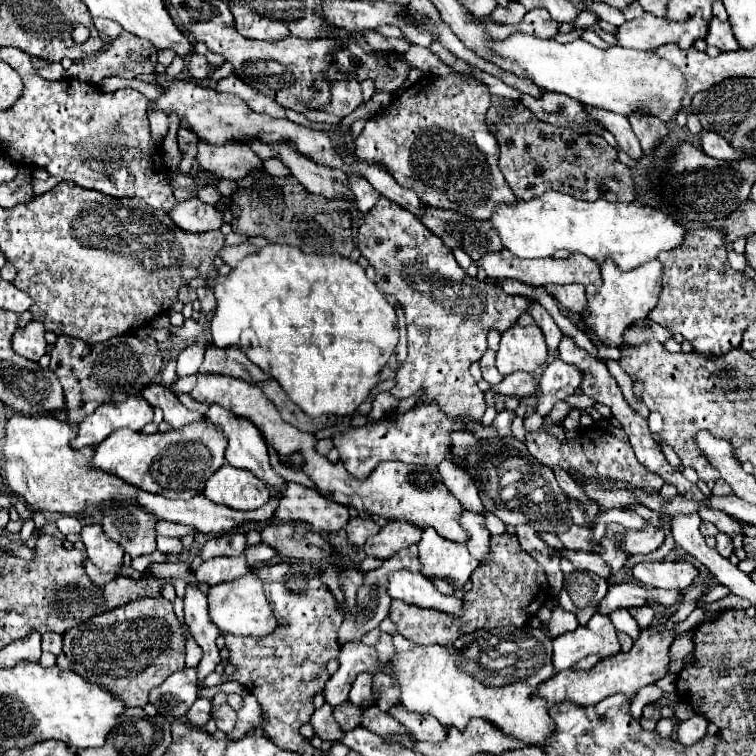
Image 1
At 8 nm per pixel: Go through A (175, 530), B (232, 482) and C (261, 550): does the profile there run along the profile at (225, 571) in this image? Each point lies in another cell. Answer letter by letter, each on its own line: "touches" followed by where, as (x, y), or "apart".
A: apart
B: apart
C: touches (246, 561)

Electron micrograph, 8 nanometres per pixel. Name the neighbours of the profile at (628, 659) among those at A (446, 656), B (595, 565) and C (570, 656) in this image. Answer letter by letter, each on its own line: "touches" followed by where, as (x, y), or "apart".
A: touches (539, 687)
B: apart
C: touches (611, 655)

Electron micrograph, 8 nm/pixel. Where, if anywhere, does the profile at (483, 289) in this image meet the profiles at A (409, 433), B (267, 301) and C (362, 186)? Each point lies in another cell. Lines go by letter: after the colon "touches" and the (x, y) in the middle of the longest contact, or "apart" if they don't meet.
A: touches (447, 414)
B: touches (378, 287)
C: touches (373, 207)

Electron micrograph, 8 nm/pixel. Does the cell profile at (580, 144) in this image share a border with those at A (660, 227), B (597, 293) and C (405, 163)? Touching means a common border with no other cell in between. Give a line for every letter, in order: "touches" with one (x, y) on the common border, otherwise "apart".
A: touches (578, 198)
B: apart
C: touches (499, 151)

